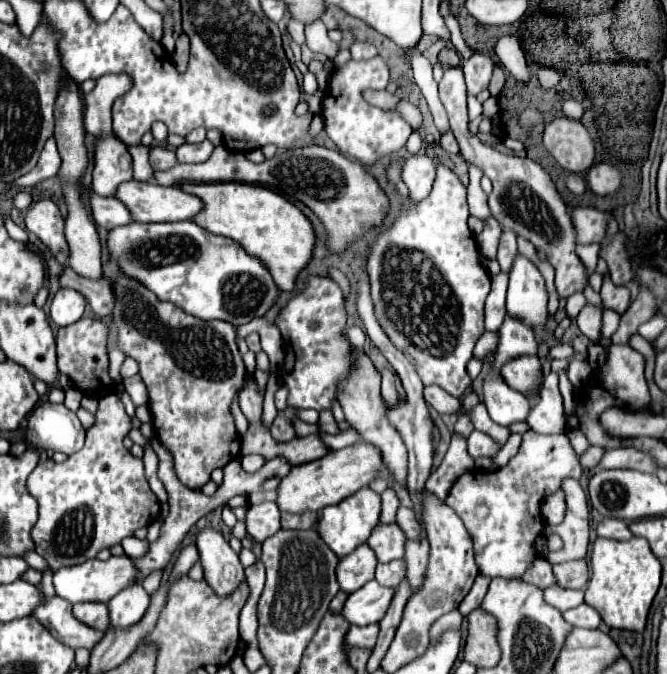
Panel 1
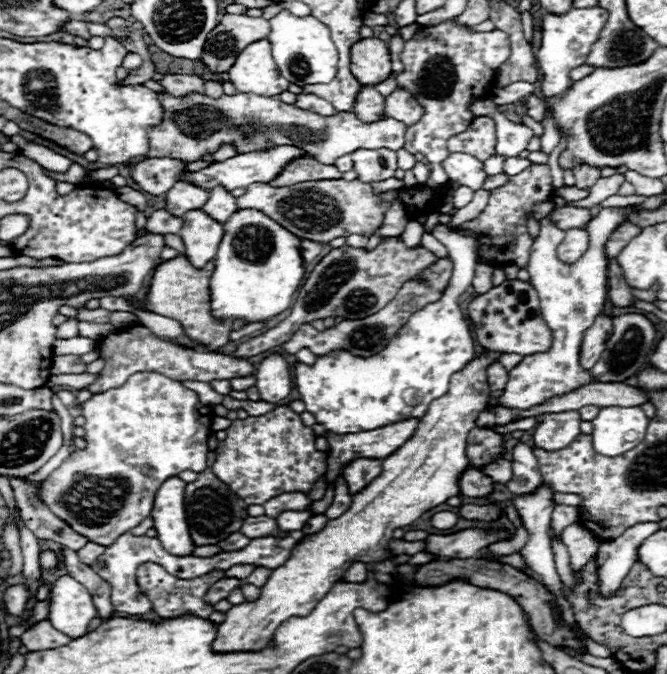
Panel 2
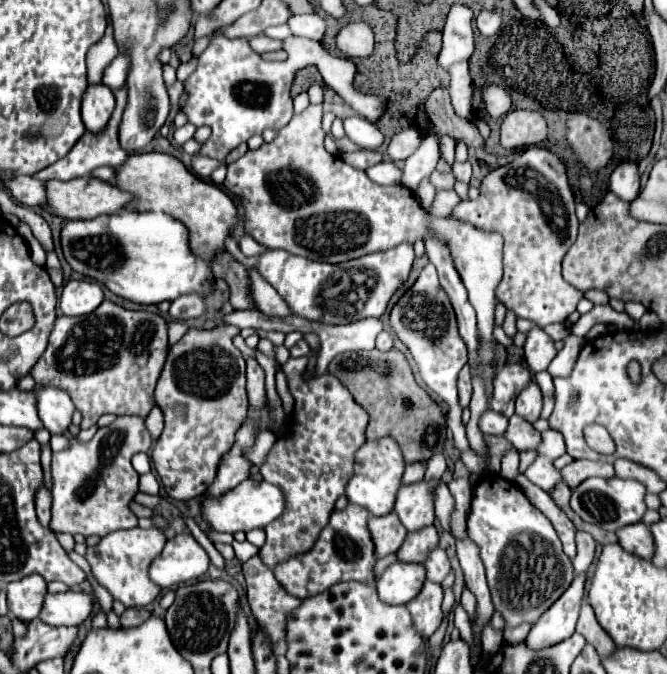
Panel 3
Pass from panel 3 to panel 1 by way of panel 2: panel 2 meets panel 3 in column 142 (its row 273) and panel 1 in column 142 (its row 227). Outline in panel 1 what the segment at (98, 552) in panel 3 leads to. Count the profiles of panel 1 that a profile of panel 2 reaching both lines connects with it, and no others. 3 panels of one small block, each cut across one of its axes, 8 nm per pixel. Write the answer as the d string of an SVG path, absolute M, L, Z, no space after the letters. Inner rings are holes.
M130 536L130 538L122 540L122 548L124 548L125 554L130 558L142 558L142 556L145 556L146 550L148 550L148 542ZM130 586L118 592L108 602L110 612L110 630L126 630L134 626L140 618L144 618L150 606L150 594L142 586Z

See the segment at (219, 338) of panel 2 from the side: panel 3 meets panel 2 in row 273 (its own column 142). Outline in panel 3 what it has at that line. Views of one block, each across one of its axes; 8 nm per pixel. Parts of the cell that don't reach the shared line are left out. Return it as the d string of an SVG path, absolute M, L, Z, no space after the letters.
M158 152L132 154L128 156L128 164L116 170L116 182L120 184L120 188L136 196L136 204L132 204L130 210L158 210L180 220L190 232L192 252L204 256L204 260L214 260L220 254L228 252L224 242L226 238L234 236L236 228L240 226L240 216L234 200L214 182L206 182L188 172L178 158Z

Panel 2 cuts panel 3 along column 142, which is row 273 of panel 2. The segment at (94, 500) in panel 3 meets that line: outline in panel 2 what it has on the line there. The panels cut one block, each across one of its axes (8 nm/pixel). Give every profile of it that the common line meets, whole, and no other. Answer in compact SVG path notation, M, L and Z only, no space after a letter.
M438 258L438 262L434 266L428 266L420 276L424 276L428 280L428 284L418 282L416 278L412 278L410 282L406 282L400 288L400 292L396 294L396 298L388 306L384 306L380 312L376 312L376 314L372 314L372 316L368 316L364 320L344 320L344 322L340 322L340 324L336 324L332 328L326 328L324 332L318 332L310 324L304 324L280 348L284 352L288 352L288 354L296 354L300 348L306 346L316 356L328 354L328 352L332 352L336 348L344 348L344 350L348 350L348 352L352 352L356 356L374 356L374 354L378 354L386 346L386 342L396 334L396 330L400 330L416 310L424 308L430 302L440 300L442 292L446 290L448 282L450 282L450 276L452 276L452 260L450 258Z

